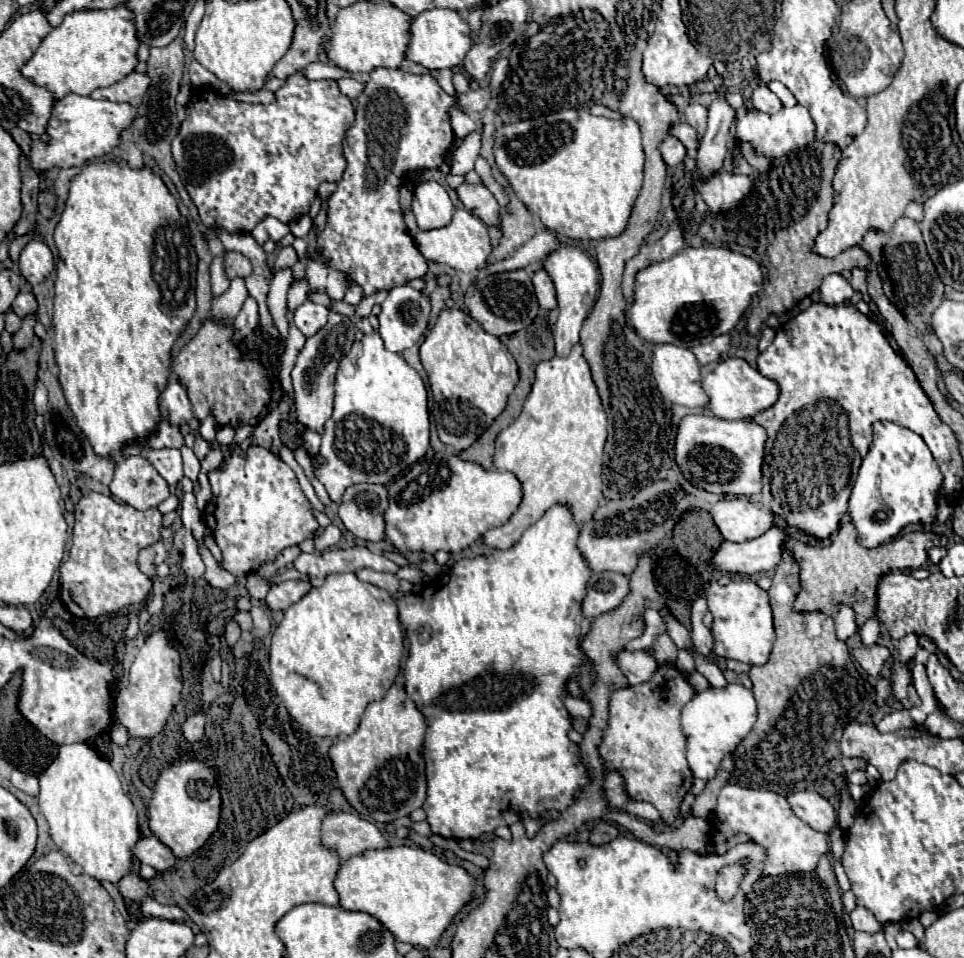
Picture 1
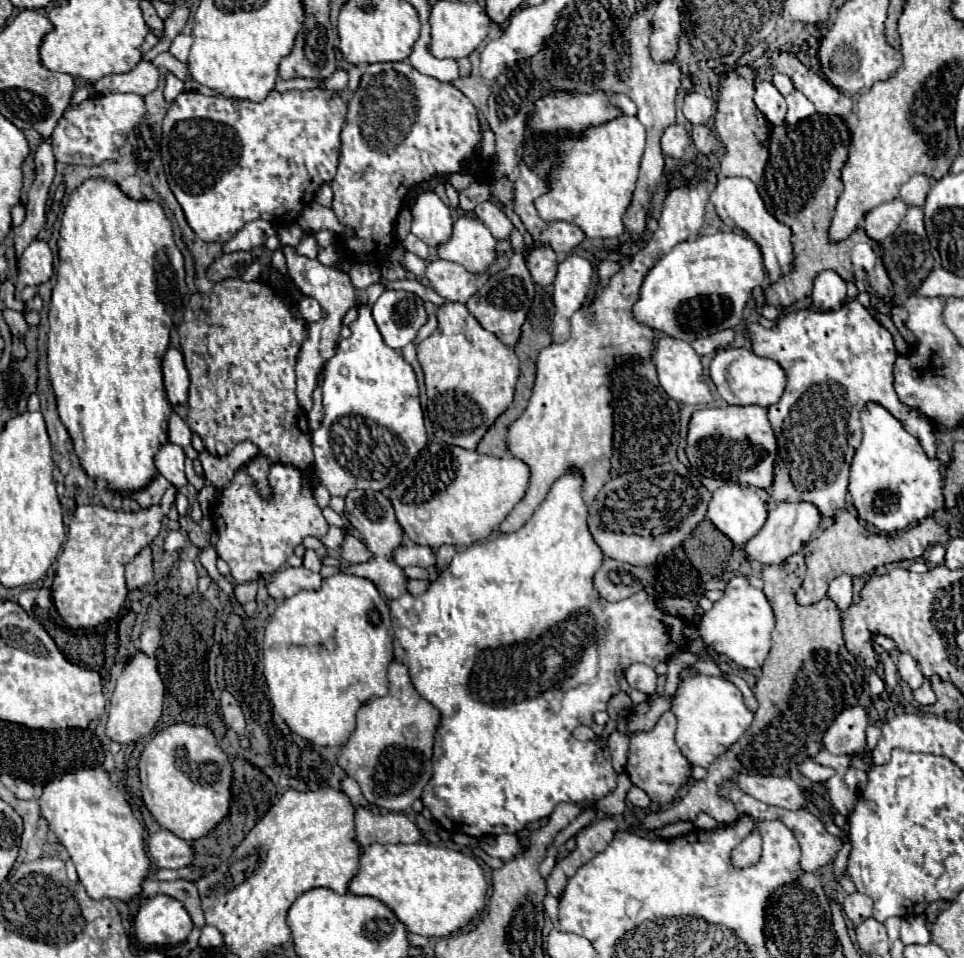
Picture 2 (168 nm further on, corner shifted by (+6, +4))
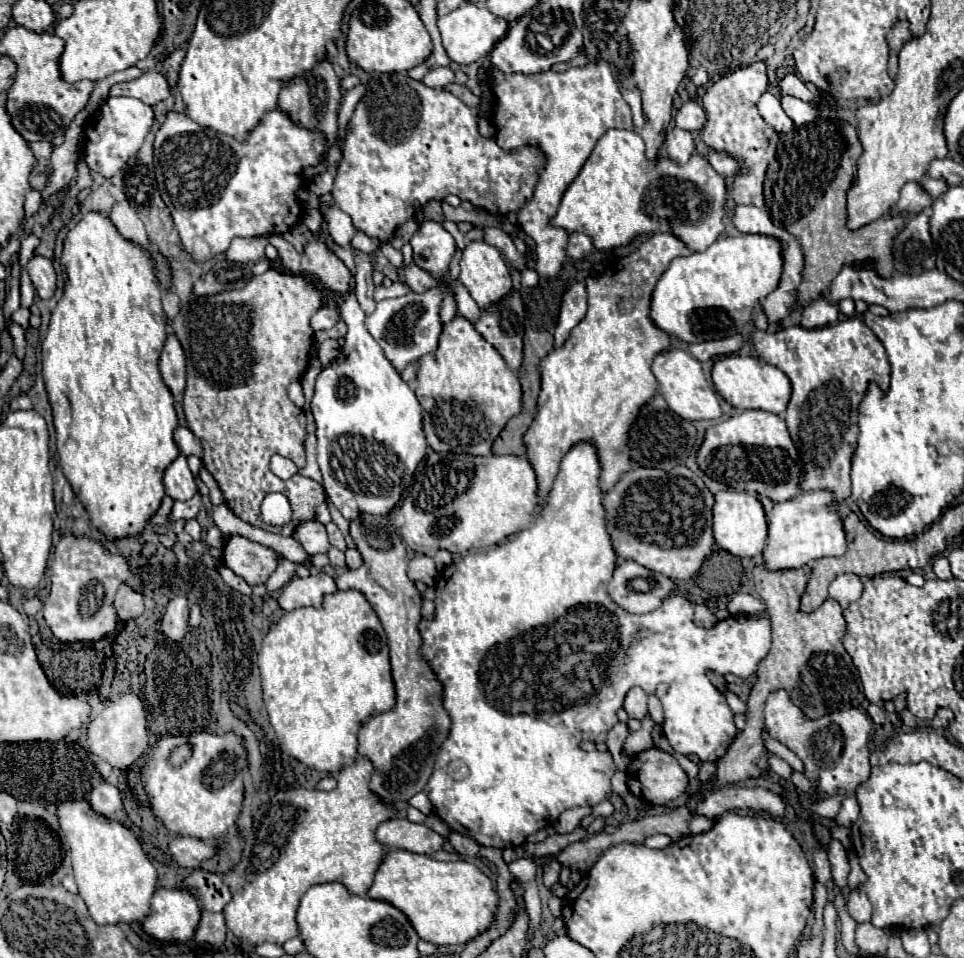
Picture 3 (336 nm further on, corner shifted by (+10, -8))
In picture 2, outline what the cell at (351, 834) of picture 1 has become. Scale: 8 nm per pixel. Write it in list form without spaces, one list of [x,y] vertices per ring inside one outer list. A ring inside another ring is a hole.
[[[358,808],[354,812],[354,840],[362,846],[368,846],[368,842],[378,844],[400,844],[400,842],[418,842],[422,838],[418,826],[404,814],[382,814],[374,816],[364,808]]]

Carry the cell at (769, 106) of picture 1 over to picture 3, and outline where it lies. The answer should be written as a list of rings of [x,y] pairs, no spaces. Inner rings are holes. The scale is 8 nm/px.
[[[766,92],[766,94],[760,98],[760,102],[758,102],[758,110],[760,110],[762,118],[764,118],[776,132],[790,132],[790,130],[794,128],[794,122],[786,116],[786,112],[784,112],[782,106],[780,106],[780,100],[778,100],[774,94]]]

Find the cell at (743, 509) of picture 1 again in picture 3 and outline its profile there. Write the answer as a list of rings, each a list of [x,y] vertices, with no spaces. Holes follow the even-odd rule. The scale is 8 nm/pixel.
[[[734,488],[716,494],[714,502],[714,538],[720,548],[738,558],[752,558],[762,554],[766,546],[766,518],[760,500],[754,494],[738,492]]]

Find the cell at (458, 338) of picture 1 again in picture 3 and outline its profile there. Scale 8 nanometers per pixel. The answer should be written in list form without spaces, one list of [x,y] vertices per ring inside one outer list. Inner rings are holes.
[[[456,316],[452,322],[444,324],[438,350],[426,354],[418,362],[416,378],[416,398],[424,408],[424,432],[426,440],[436,452],[462,452],[474,456],[490,456],[492,444],[506,426],[506,422],[516,416],[522,408],[522,388],[518,374],[514,374],[498,350],[488,344],[464,316]]]

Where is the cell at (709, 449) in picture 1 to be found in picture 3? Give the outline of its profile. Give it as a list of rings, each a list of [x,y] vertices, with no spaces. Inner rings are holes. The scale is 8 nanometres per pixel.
[[[744,410],[708,428],[698,452],[698,466],[706,476],[734,490],[752,490],[768,496],[772,502],[794,498],[800,492],[804,476],[804,462],[798,456],[796,444],[790,440],[784,418],[766,410]]]

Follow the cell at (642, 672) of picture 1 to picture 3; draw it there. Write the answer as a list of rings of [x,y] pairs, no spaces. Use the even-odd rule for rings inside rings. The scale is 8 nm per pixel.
[[[632,688],[628,694],[626,694],[626,700],[624,700],[624,710],[628,712],[630,718],[636,718],[636,720],[644,720],[648,716],[648,706],[646,706],[646,692],[642,688]]]

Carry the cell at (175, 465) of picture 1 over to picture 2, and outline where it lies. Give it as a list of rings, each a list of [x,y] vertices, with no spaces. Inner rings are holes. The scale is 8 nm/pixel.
[[[164,444],[156,452],[156,458],[154,458],[158,472],[176,488],[182,488],[188,484],[186,476],[184,476],[184,460],[186,460],[186,456],[184,456],[182,448],[176,444]]]

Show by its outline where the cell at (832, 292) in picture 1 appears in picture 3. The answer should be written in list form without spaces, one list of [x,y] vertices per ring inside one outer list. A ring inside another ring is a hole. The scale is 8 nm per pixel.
[[[824,296],[814,300],[808,308],[802,310],[802,320],[800,326],[804,328],[820,328],[820,326],[830,326],[838,322],[838,304],[828,302]]]

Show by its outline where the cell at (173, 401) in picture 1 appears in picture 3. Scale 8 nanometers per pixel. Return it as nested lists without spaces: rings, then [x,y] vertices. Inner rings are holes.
[[[174,334],[168,336],[164,350],[160,354],[160,372],[166,386],[172,390],[174,396],[184,392],[186,386],[186,358],[184,350]]]

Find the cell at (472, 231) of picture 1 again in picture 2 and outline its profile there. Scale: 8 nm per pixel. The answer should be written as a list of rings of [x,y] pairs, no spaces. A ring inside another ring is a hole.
[[[460,216],[452,226],[448,242],[434,248],[442,260],[462,264],[470,272],[484,272],[496,256],[496,240],[490,230],[476,218]]]

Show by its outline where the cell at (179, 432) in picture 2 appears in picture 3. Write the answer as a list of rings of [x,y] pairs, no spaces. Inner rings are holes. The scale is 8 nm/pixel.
[[[180,426],[180,428],[176,430],[176,434],[174,434],[174,440],[176,440],[176,444],[178,444],[178,448],[180,448],[180,452],[182,452],[184,456],[194,454],[194,456],[202,458],[204,448],[202,448],[200,440],[198,440],[198,438],[196,438],[196,436],[190,432],[190,428]]]

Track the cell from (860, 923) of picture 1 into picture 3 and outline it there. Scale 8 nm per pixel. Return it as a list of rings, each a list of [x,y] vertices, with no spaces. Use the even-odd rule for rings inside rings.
[[[852,890],[848,896],[848,912],[856,922],[870,922],[872,906],[862,890]]]

